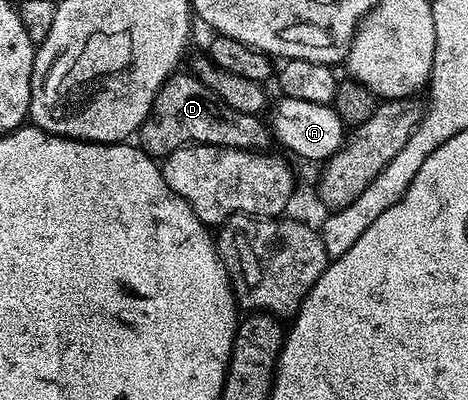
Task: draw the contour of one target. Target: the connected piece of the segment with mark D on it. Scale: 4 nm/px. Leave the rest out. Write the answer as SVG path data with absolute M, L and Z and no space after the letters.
M176 71L161 87L161 91L157 91L157 99L153 103L151 114L147 116L138 131L137 141L146 153L156 159L162 159L168 157L173 151L185 148L186 145L224 145L230 149L267 151L272 148L273 134L268 122L262 116L233 111L229 103L222 101L217 93L205 87L205 83L201 83L190 72Z

